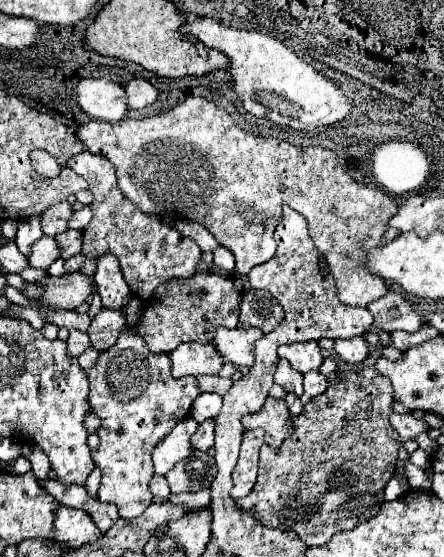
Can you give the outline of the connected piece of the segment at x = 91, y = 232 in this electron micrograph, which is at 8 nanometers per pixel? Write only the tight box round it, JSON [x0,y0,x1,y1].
[67,150,201,300]

